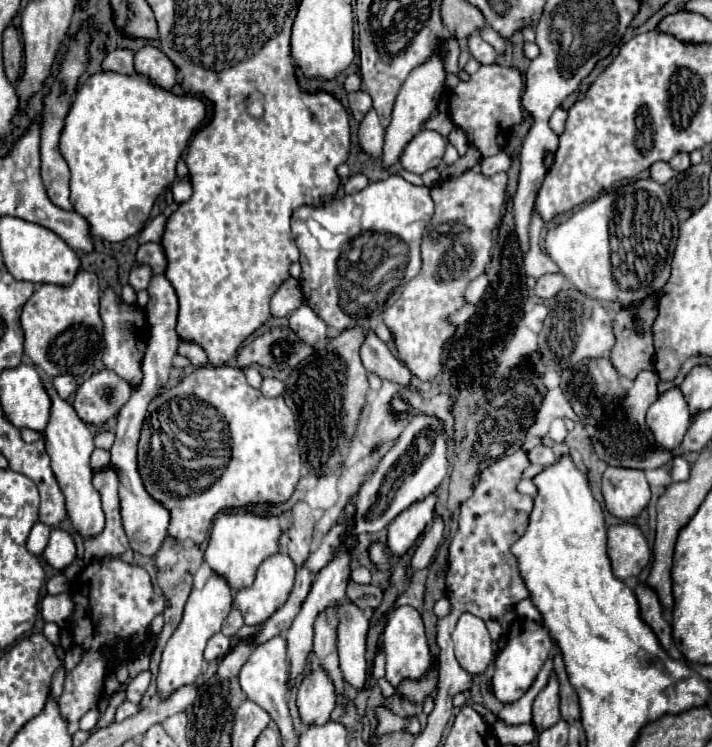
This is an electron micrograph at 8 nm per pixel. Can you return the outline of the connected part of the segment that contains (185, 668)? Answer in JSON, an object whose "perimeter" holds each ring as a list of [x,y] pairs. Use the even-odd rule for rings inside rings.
{"perimeter":[[[212,574],[208,578],[208,582],[204,584],[202,590],[192,588],[186,606],[184,606],[184,614],[182,620],[178,624],[178,628],[174,630],[174,634],[170,636],[164,652],[162,652],[162,662],[160,662],[160,672],[158,672],[158,690],[160,690],[160,698],[162,696],[170,696],[170,692],[174,692],[174,688],[180,688],[182,684],[194,684],[194,680],[200,676],[202,668],[204,668],[204,648],[210,636],[214,636],[216,632],[220,632],[222,622],[226,620],[228,612],[234,606],[234,588],[230,588],[230,584],[218,576]]]}

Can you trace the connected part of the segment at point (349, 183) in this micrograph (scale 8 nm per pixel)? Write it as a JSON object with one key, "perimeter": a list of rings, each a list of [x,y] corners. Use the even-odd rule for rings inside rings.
{"perimeter":[[[354,174],[354,176],[350,176],[350,178],[346,180],[344,192],[346,192],[346,194],[354,194],[354,192],[360,192],[362,188],[366,188],[366,186],[368,186],[368,178],[366,178],[364,174]]]}

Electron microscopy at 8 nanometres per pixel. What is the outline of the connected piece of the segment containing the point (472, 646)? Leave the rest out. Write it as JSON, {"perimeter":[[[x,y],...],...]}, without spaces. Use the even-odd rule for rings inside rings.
{"perimeter":[[[464,612],[458,618],[452,640],[456,646],[456,660],[470,674],[482,674],[494,658],[486,624],[474,614]]]}

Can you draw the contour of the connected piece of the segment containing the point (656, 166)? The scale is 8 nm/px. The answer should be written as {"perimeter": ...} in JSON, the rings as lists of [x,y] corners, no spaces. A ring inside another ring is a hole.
{"perimeter":[[[654,162],[654,164],[650,166],[650,178],[652,178],[654,182],[666,184],[672,176],[674,176],[674,170],[670,168],[668,162]]]}

